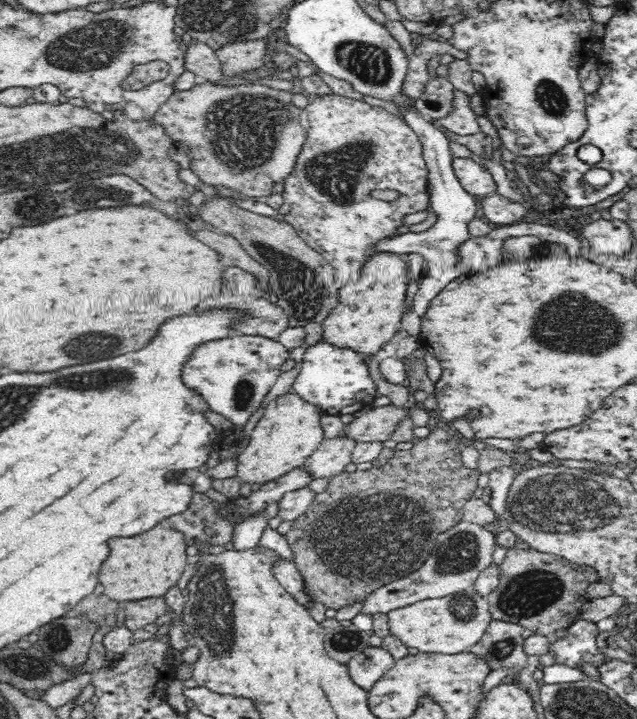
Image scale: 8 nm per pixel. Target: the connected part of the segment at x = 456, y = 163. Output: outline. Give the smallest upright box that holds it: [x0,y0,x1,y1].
[451,154,497,199]

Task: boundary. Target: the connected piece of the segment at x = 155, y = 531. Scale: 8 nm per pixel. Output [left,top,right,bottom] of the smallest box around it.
[102,526,191,604]

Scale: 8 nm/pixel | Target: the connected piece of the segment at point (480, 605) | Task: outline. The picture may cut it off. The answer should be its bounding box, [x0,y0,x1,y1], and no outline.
[388,589,493,654]

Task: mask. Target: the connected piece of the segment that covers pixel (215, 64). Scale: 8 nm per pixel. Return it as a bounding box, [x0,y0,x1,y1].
[182,38,223,82]

